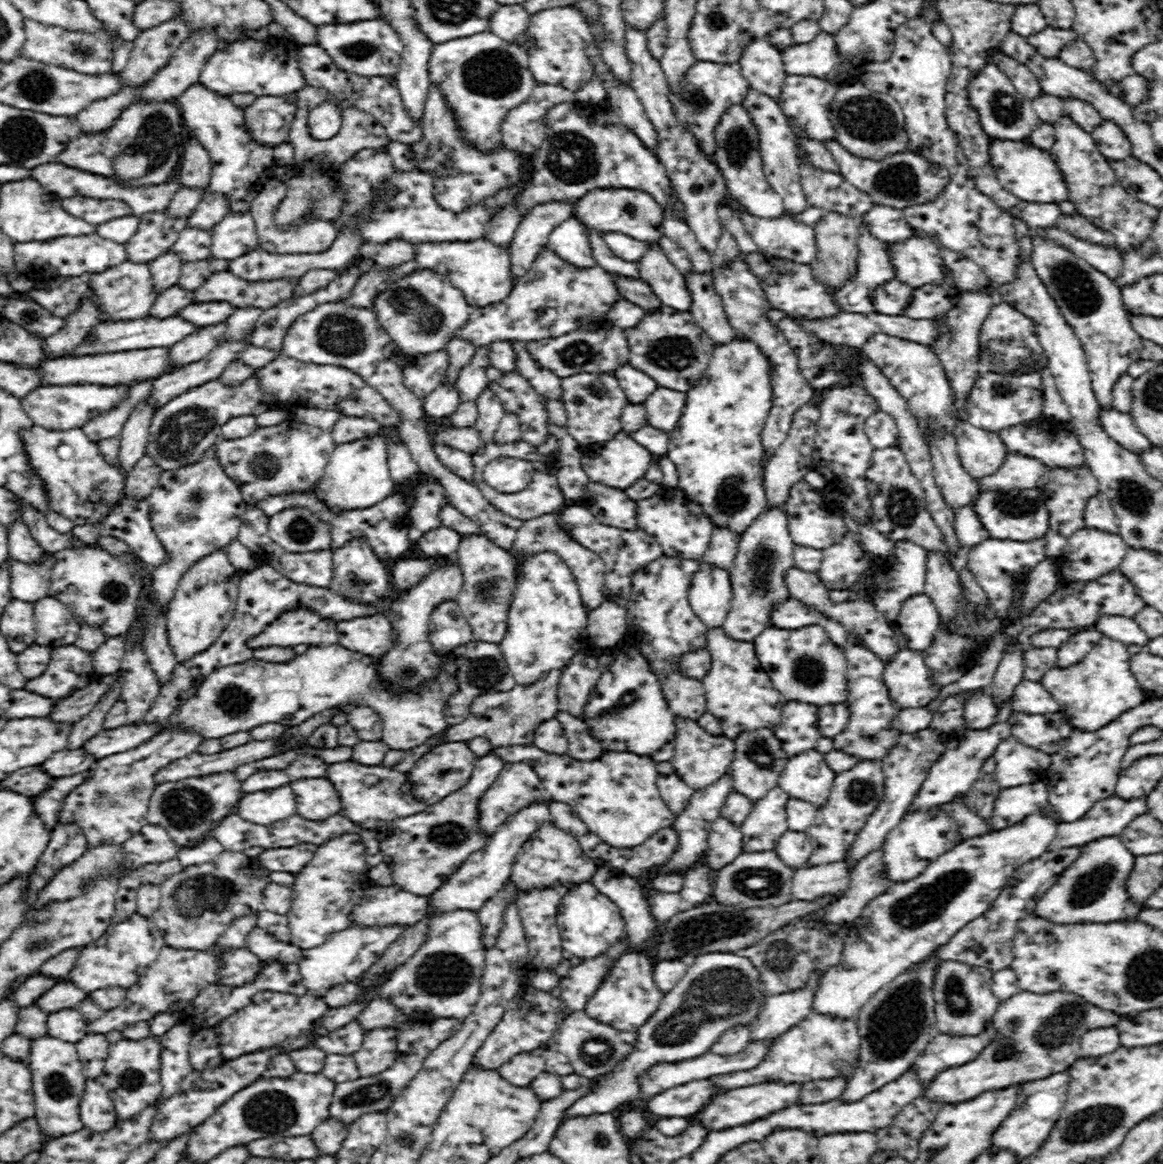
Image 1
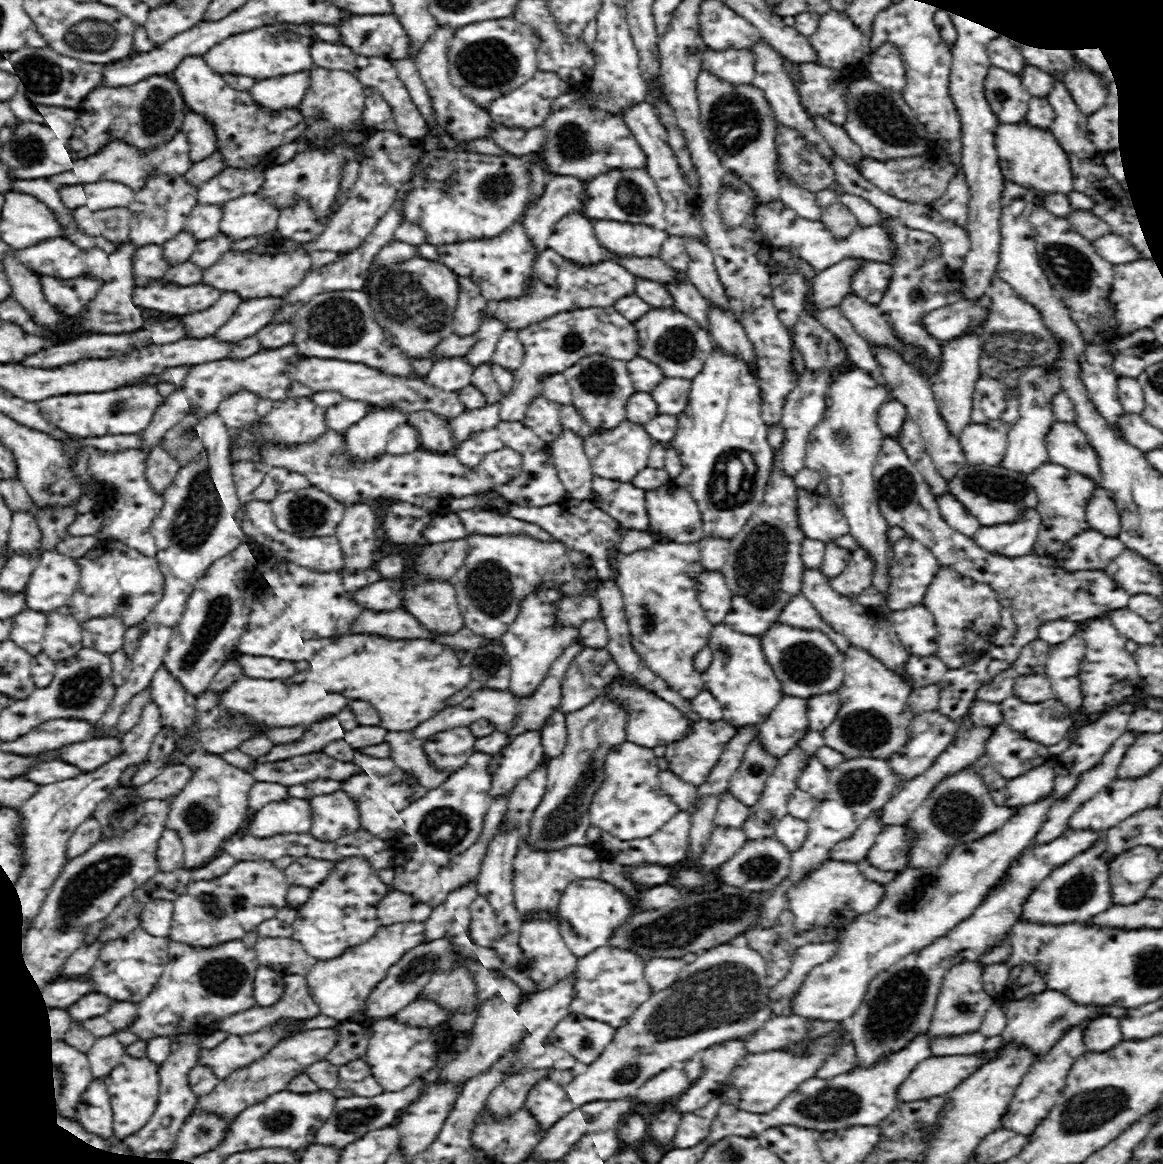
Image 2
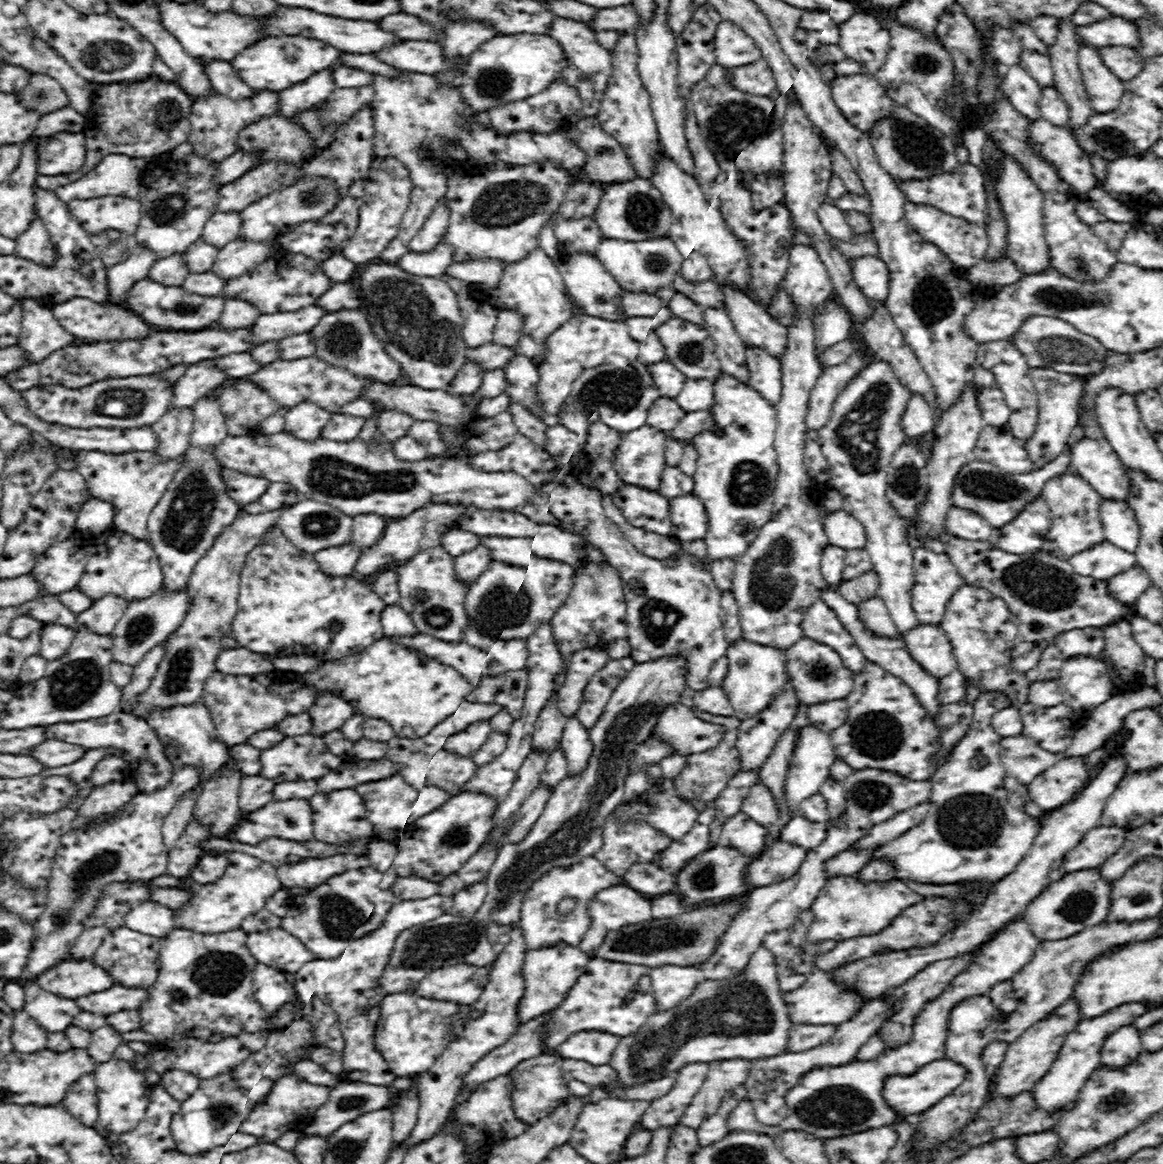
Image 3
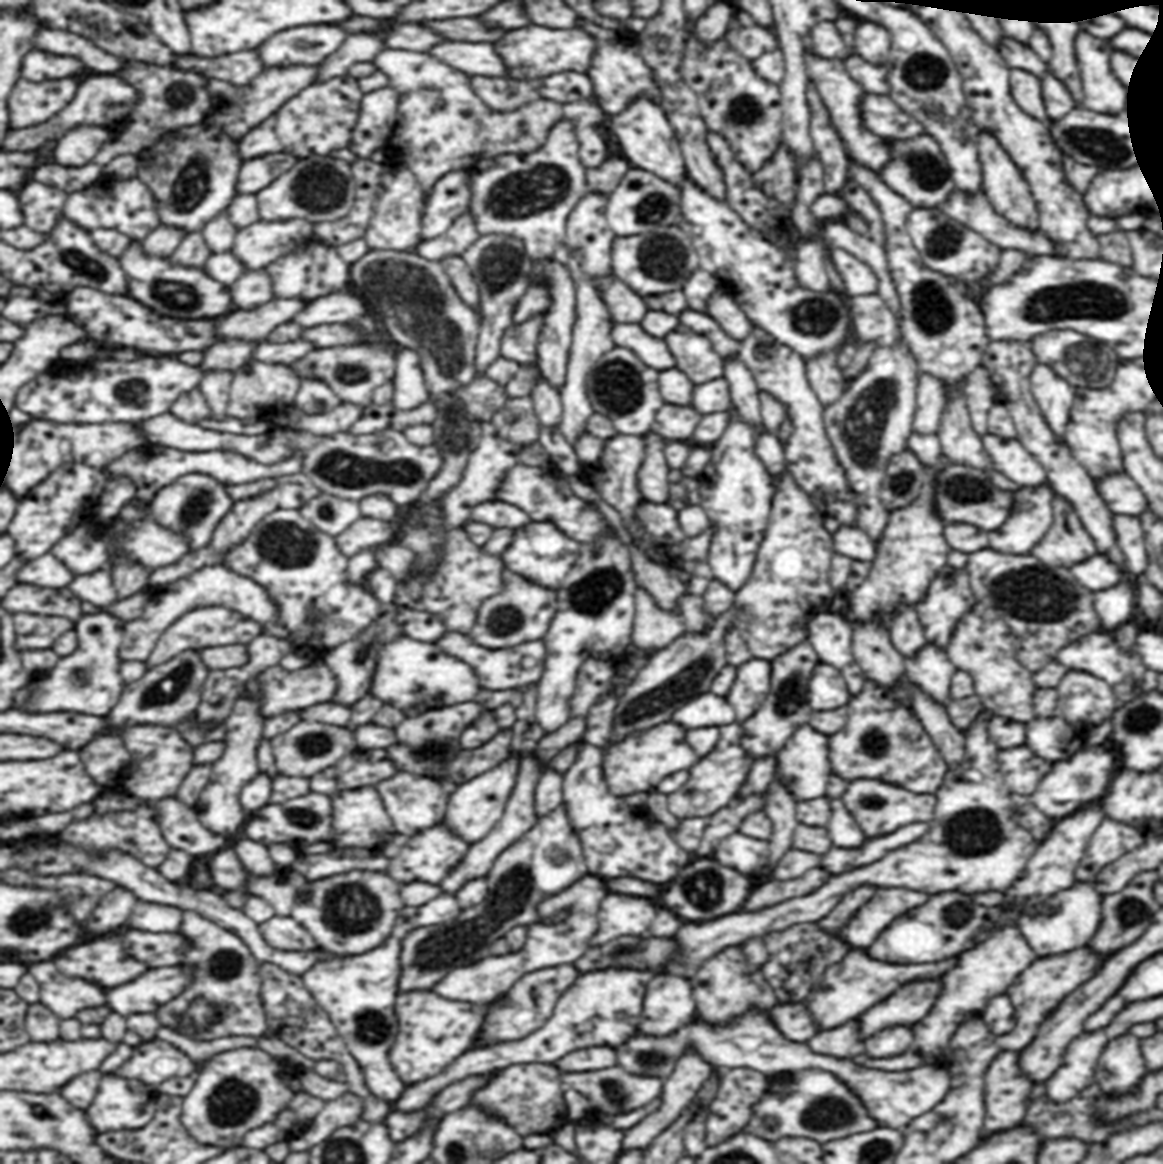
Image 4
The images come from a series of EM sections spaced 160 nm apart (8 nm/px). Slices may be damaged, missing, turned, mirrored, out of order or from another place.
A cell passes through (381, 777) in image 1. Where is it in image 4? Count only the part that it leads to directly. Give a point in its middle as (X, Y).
(414, 802)

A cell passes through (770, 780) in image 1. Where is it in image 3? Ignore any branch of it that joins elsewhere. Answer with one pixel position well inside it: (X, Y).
(762, 806)

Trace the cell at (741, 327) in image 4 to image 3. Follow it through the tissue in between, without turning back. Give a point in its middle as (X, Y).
(708, 294)

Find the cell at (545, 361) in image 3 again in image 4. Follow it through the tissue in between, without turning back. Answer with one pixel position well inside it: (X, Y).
(652, 351)

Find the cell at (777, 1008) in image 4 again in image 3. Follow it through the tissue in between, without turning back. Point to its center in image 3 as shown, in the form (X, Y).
(822, 1001)

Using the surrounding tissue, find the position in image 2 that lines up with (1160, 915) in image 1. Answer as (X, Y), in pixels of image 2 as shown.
(1154, 904)

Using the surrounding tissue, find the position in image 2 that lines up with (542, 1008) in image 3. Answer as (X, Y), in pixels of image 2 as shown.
(532, 1004)

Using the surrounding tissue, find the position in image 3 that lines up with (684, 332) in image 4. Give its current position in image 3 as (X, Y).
(688, 325)

